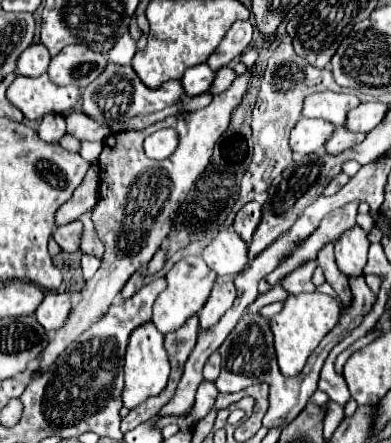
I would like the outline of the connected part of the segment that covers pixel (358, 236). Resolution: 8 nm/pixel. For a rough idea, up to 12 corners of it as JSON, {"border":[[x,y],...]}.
{"border":[[354,225],[336,243],[346,279],[362,277],[368,263],[366,231]]}

